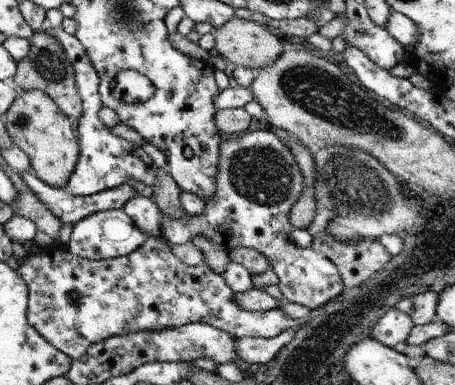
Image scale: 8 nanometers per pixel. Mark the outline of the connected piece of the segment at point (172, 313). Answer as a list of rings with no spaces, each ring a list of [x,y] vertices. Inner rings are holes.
[[[149,236],[138,249],[128,255],[107,260],[92,260],[72,255],[65,246],[52,246],[37,253],[25,255],[16,273],[27,287],[27,325],[43,337],[51,347],[70,359],[82,357],[85,349],[107,337],[147,331],[168,329],[192,322],[211,325],[227,335],[235,337],[273,338],[285,329],[297,329],[303,325],[301,319],[285,317],[280,309],[271,311],[246,311],[235,305],[233,291],[227,287],[220,274],[215,274],[207,265],[187,266],[175,258],[171,247],[160,236]]]

